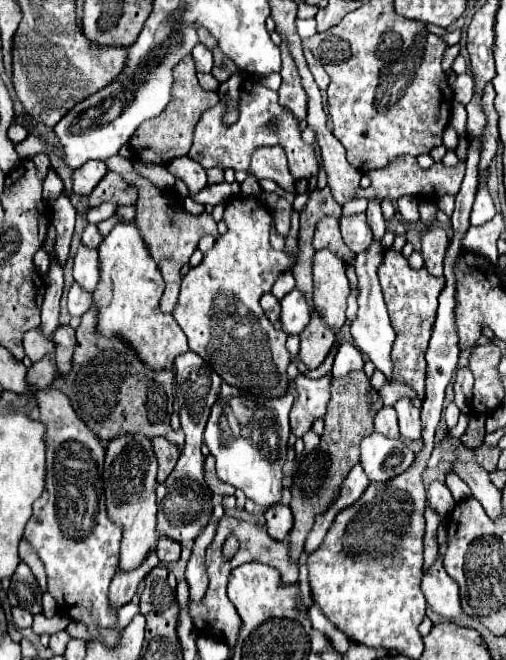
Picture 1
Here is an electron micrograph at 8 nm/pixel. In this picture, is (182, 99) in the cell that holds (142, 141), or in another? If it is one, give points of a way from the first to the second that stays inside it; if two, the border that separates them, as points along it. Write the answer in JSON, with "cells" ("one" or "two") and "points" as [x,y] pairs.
{"cells":"one","points":[[172,130]]}

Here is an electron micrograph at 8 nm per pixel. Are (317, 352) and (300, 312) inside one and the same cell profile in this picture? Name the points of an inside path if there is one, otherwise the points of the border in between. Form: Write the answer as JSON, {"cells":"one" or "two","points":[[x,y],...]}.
{"cells":"two","points":[[299,335],[301,334],[301,332],[304,332],[305,328],[308,328],[308,325],[311,323],[313,310]]}

